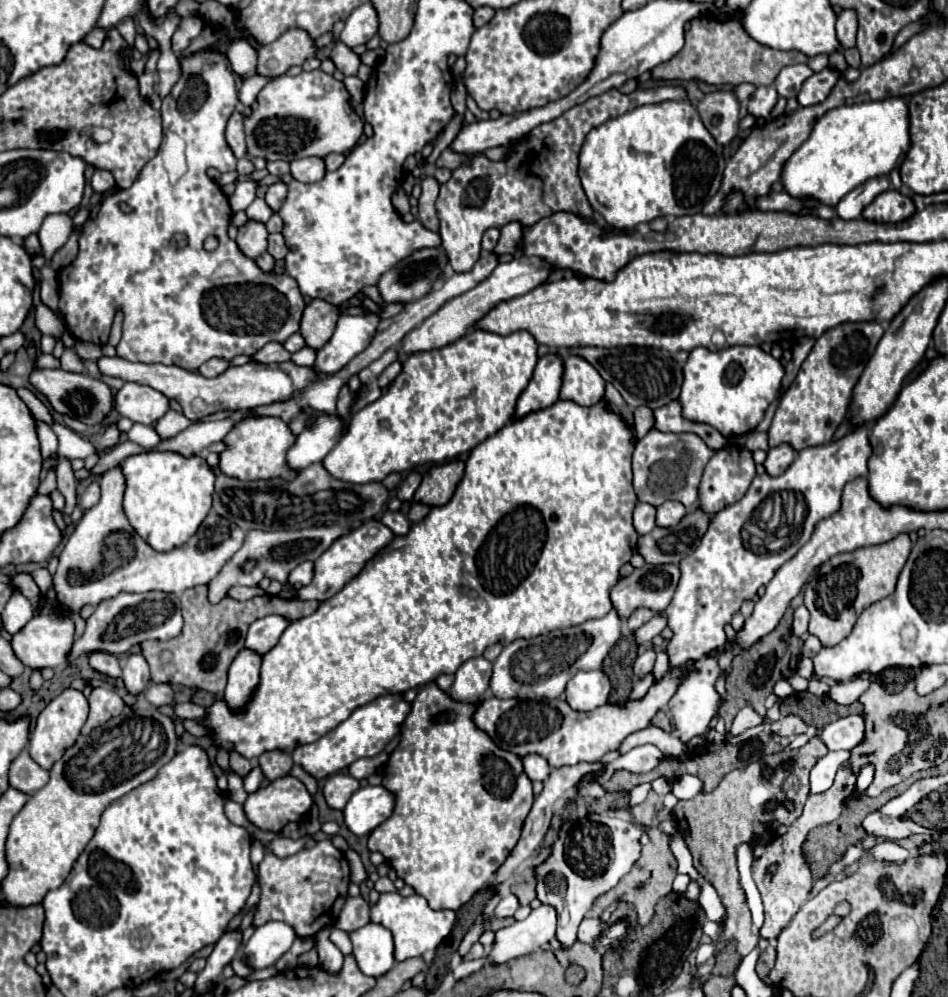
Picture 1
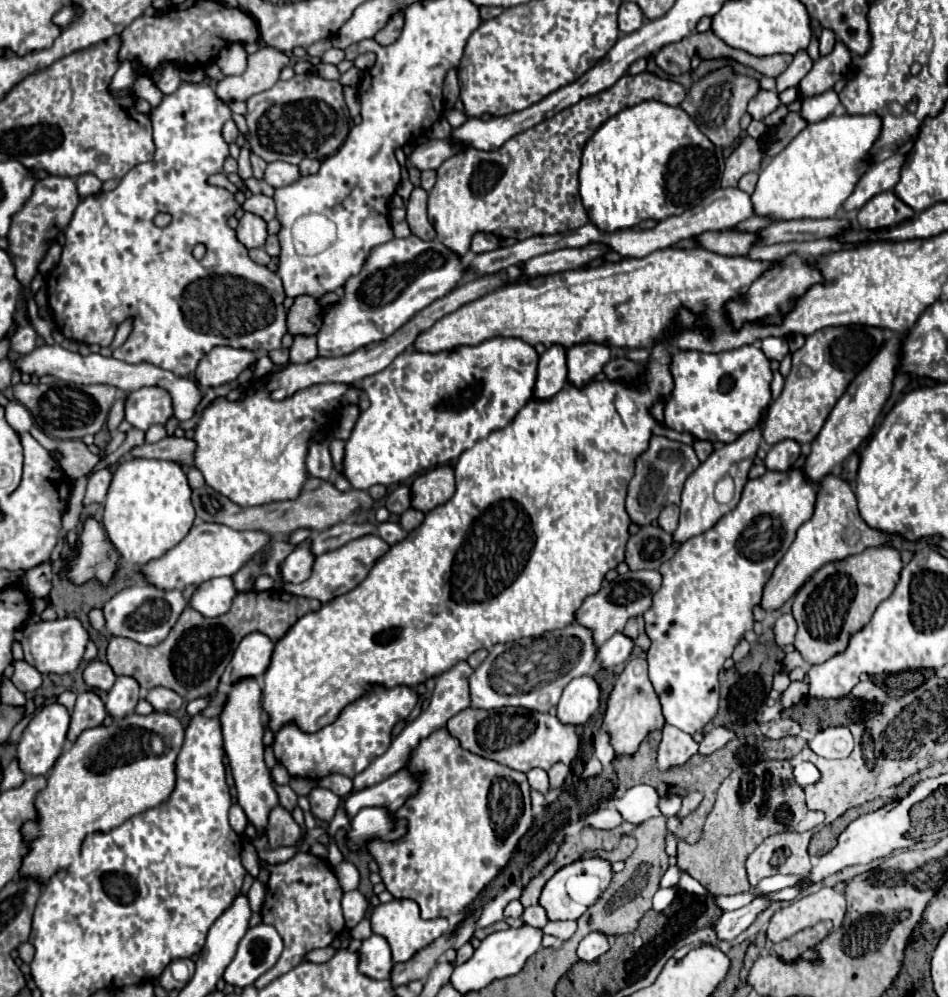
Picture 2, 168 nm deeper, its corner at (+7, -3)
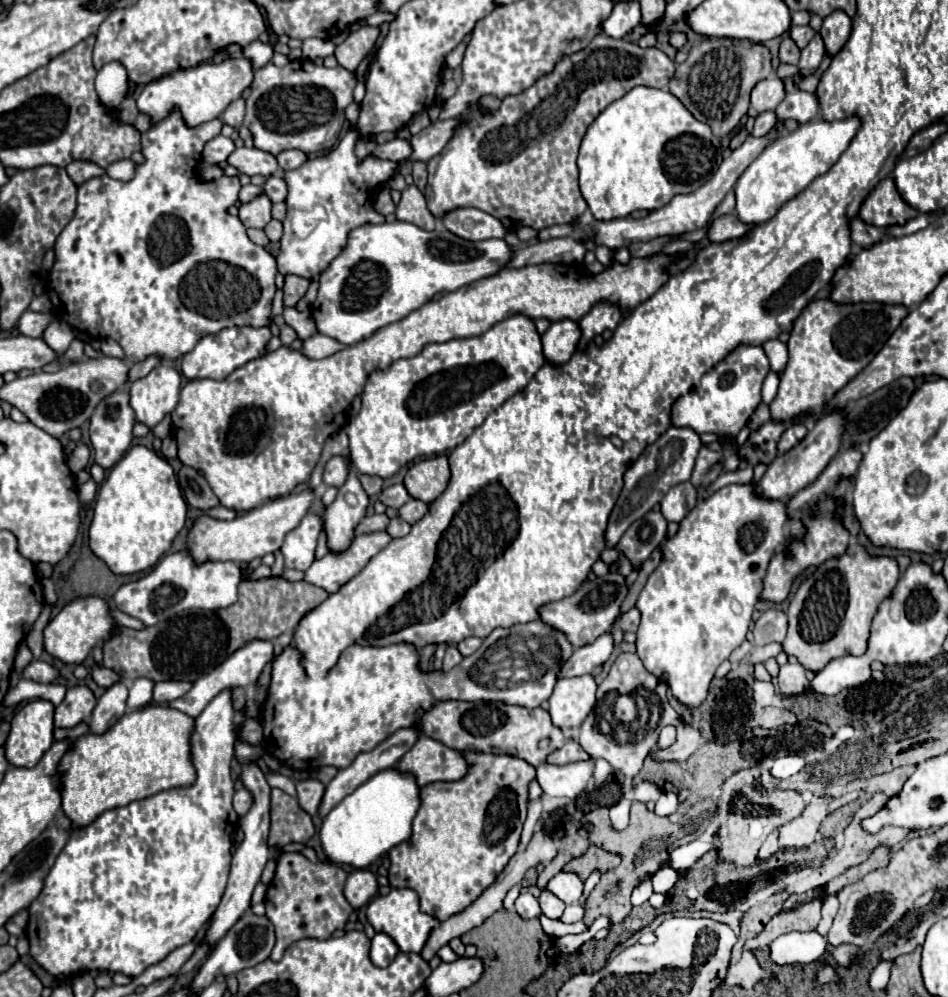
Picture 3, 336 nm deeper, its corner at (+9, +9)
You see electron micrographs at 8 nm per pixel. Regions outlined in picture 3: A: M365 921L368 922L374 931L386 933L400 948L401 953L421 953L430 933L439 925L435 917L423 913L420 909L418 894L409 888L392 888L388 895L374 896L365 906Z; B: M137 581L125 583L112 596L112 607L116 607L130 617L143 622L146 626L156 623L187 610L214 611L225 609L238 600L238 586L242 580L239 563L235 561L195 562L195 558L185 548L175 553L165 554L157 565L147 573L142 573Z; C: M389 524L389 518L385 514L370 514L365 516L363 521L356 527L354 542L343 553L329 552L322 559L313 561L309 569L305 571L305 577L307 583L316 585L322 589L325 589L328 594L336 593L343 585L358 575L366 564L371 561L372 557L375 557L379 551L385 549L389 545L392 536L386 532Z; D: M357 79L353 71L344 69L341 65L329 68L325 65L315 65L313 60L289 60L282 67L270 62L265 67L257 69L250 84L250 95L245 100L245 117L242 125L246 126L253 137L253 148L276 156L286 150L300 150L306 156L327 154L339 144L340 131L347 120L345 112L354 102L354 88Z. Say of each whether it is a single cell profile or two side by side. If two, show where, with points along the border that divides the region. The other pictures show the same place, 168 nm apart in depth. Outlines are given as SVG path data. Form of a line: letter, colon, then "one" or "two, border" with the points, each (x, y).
A: one
B: one
C: two, border (385, 531), (361, 533), (357, 536)
D: one

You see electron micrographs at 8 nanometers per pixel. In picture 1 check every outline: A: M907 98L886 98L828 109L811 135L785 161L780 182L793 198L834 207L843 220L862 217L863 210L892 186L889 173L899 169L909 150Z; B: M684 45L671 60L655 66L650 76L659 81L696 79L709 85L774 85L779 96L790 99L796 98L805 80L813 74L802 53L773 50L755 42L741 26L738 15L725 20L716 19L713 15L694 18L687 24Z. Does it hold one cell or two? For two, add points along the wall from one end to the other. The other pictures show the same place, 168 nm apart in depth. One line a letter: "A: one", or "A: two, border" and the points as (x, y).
A: two, border (887, 174), (865, 180), (851, 189), (833, 206)
B: two, border (805, 63), (796, 62), (785, 65), (776, 75), (773, 81), (774, 84)

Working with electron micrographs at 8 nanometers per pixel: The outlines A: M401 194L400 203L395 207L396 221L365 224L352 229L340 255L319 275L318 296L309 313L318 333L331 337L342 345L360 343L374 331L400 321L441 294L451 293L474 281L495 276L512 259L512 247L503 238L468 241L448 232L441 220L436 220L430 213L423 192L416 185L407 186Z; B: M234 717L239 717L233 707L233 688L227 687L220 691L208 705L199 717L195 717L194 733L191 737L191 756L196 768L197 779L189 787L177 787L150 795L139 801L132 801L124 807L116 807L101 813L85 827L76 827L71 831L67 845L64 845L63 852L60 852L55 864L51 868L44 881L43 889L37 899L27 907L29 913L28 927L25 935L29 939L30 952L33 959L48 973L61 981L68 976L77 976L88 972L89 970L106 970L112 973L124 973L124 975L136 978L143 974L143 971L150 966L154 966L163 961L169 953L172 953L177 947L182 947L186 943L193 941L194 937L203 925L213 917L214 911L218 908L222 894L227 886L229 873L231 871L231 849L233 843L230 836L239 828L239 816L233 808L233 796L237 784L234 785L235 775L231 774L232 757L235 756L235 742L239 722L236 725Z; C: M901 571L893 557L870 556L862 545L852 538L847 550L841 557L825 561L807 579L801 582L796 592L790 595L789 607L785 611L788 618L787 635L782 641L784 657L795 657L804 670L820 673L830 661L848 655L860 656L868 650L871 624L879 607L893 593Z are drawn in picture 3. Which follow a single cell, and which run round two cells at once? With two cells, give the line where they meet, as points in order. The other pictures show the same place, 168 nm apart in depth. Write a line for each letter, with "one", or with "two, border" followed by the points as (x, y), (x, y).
A: two, border (396, 220), (411, 222), (428, 231), (434, 228), (437, 220)
B: one
C: one

